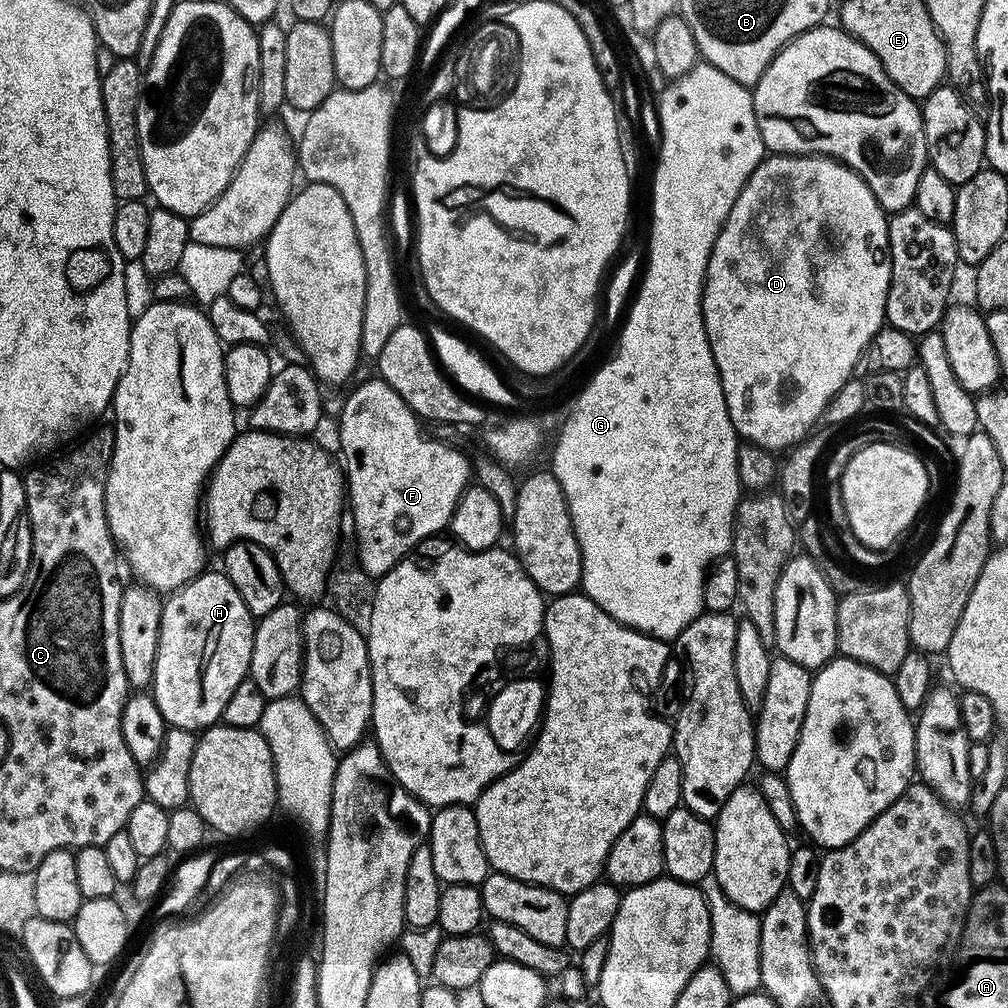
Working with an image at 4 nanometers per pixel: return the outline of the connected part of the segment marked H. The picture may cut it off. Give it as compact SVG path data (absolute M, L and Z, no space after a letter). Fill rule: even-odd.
M220 570L201 572L190 583L171 593L163 601L163 605L162 626L158 634L158 658L154 658L150 695L156 701L165 725L199 733L205 728L211 728L223 717L226 702L230 702L230 694L238 690L241 682L249 679L256 620L246 602L242 602L242 594L238 594L230 578Z

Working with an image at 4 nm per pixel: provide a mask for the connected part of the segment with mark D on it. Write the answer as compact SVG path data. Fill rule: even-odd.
M768 154L752 171L714 242L706 266L704 293L701 298L704 333L708 335L708 345L716 369L720 371L730 422L736 427L737 437L755 444L757 448L791 449L817 427L816 419L819 421L823 417L824 410L834 398L834 394L842 390L846 381L853 379L869 339L886 324L885 308L891 280L891 255L888 253L889 217L889 213L885 212L864 179L853 168L847 168L833 156Z

